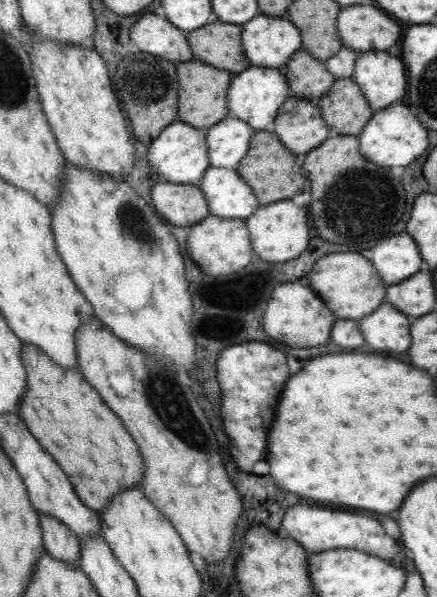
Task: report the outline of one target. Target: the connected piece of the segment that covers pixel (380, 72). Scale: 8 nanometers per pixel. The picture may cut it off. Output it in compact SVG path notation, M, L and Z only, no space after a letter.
M383 51L360 54L349 78L359 87L372 112L393 104L405 94L406 68L397 56Z

